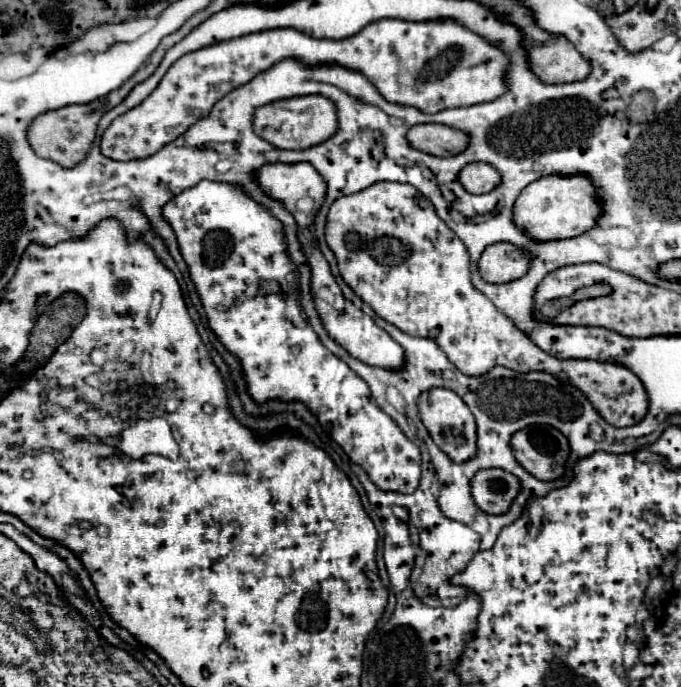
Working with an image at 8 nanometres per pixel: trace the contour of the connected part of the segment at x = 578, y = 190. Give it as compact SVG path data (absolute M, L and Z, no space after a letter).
M583 173L575 175L545 175L537 181L529 183L515 201L513 217L517 225L523 225L531 237L537 241L551 241L551 239L569 239L591 231L599 217L603 215L603 203L597 197L597 187L591 177Z

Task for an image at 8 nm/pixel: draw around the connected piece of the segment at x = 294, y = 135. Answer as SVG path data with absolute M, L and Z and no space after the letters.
M305 95L305 97L291 97L281 99L269 105L263 105L255 111L253 129L259 137L269 141L279 149L309 149L319 145L335 135L339 129L337 123L337 107L331 99L323 95Z

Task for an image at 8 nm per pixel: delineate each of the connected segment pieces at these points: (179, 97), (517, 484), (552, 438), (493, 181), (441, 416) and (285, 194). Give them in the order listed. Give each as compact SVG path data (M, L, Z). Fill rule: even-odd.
M379 19L367 27L363 27L357 35L351 35L347 39L315 39L309 37L297 29L285 27L285 29L267 29L251 35L243 35L229 41L219 41L213 45L207 45L203 49L191 51L177 59L157 89L137 107L129 109L127 113L119 115L103 133L101 137L101 151L103 155L115 159L115 161L131 161L131 159L143 159L153 153L157 153L167 143L175 141L179 135L183 135L193 123L207 117L211 107L225 97L229 91L249 83L257 73L267 71L275 63L283 59L299 59L305 65L317 65L317 63L339 63L343 67L361 71L377 89L379 93L399 105L413 105L425 113L437 113L449 107L467 107L477 103L495 101L503 93L507 93L507 69L511 67L509 57L505 51L489 43L485 37L469 31L465 25L461 25L455 19L439 19L439 21L401 21L401 19Z
M483 469L471 481L473 499L481 511L491 515L507 513L521 491L521 481L503 469Z
M527 427L511 439L515 459L539 481L555 481L565 473L569 441L553 427Z
M469 163L459 173L459 181L469 193L479 195L479 193L493 191L501 183L501 175L489 163Z
M429 389L425 393L421 393L419 397L419 413L421 413L421 421L427 427L427 431L431 433L431 439L435 441L435 445L455 463L465 463L471 457L477 455L477 425L475 425L475 417L469 411L469 407L463 403L463 399L453 393L451 389Z
M301 161L301 163L267 163L267 165L263 165L263 169L257 171L257 179L259 179L261 187L271 197L285 201L285 207L293 213L295 221L299 223L299 229L305 231L305 229L311 229L313 227L313 219L315 219L317 211L321 209L321 205L325 201L327 183L325 183L325 179L317 173L317 169L311 163L307 163L307 161ZM301 197L311 197L315 201L315 205L313 205L311 211L307 211L307 213L305 211L299 211L297 203L299 203Z

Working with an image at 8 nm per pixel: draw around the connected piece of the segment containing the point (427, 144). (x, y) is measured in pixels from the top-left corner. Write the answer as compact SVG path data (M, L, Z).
M427 123L427 125L415 125L407 131L407 139L413 147L437 155L437 157L451 157L467 149L469 135L465 131Z

